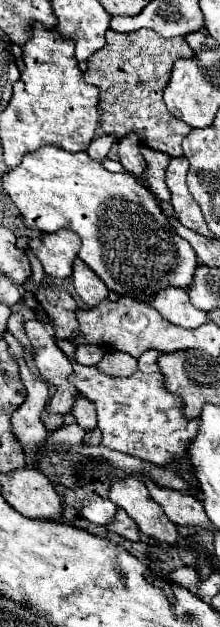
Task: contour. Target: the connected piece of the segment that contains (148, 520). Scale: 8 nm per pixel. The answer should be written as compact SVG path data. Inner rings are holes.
M115 477L111 481L109 499L137 523L137 527L147 535L157 539L163 545L177 543L177 525L165 517L163 509L151 499L145 483L131 477Z

